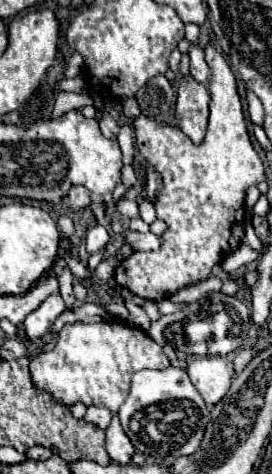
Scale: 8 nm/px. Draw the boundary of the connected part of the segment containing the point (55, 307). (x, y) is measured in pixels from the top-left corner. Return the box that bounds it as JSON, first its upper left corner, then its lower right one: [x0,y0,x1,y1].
[21,295,67,341]

